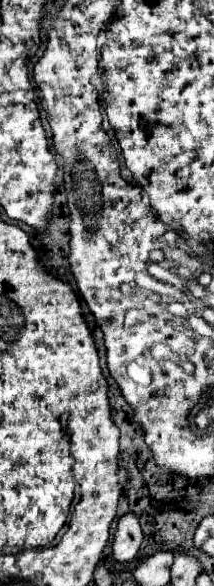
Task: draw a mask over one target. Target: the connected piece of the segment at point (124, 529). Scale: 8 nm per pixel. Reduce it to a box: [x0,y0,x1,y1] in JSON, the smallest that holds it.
[113,513,143,563]

